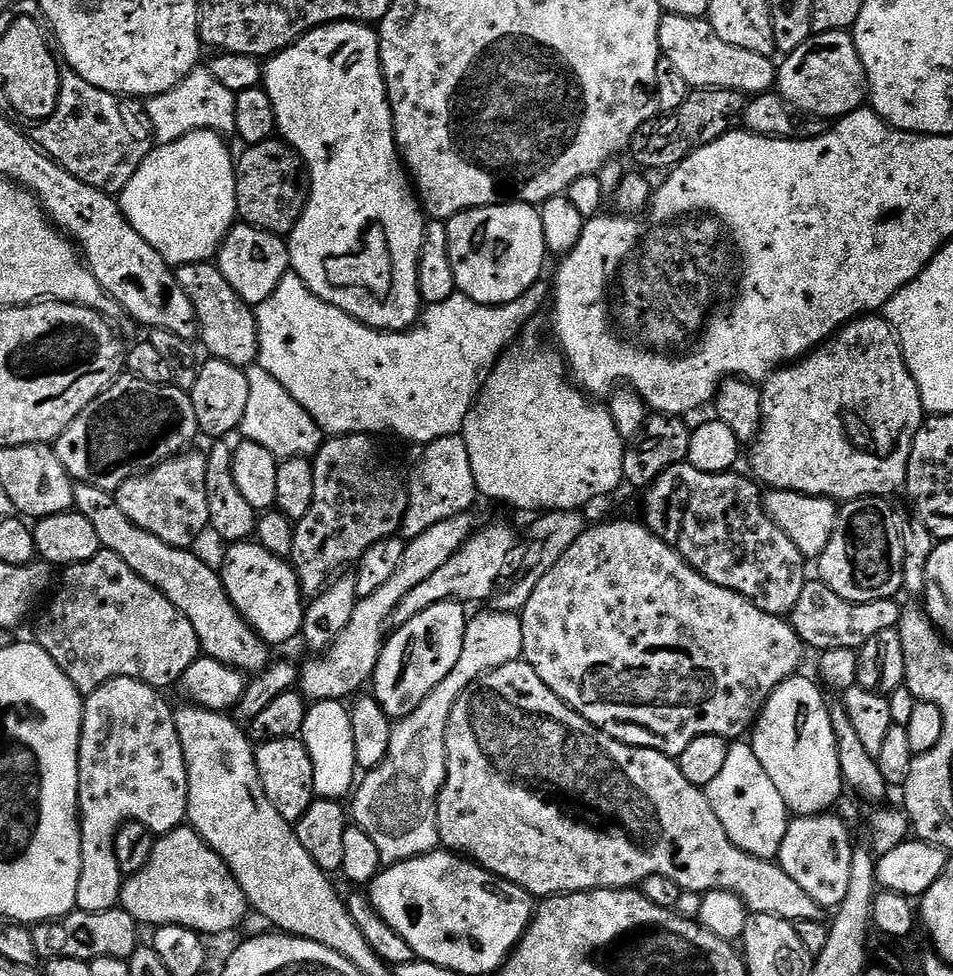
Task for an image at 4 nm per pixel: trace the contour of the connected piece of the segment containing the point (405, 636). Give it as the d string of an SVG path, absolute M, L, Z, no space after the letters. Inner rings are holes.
M443 600L410 618L410 622L399 625L396 633L389 635L384 641L384 649L380 651L376 675L370 684L374 689L376 701L382 710L393 721L410 715L422 702L426 702L426 694L454 670L458 658L462 655L462 638L466 623L465 605L454 600Z

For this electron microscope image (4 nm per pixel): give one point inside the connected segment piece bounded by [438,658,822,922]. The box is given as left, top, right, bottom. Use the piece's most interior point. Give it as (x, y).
(534, 794)

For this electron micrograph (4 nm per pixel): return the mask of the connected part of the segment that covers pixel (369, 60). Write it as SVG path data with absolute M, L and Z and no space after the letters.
M342 20L339 24L324 24L320 28L314 28L301 40L295 40L289 48L282 49L275 56L267 57L262 68L262 86L270 94L270 102L274 102L279 139L289 144L304 159L304 165L308 168L308 201L304 213L286 237L291 271L302 278L302 282L315 296L350 314L355 320L370 325L371 328L379 328L386 332L402 332L413 327L422 316L422 301L418 290L418 258L424 245L426 213L413 191L414 185L400 158L400 151L396 149L392 107L388 101L384 71L380 69L380 37L377 29L366 24L357 24L355 20Z

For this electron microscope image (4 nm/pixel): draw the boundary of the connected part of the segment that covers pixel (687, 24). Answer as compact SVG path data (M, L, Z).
M682 14L661 15L658 42L661 56L670 58L671 64L686 77L689 89L725 88L751 98L776 88L777 61L770 56L754 54L754 50L742 50L742 46L722 42L706 18L682 18Z

